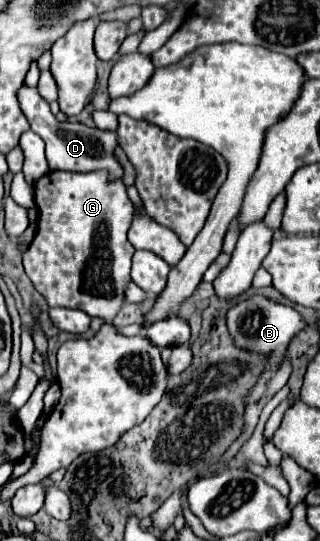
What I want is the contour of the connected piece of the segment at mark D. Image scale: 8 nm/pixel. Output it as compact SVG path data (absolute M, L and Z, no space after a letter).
M20 88L18 102L24 112L24 116L30 122L30 128L42 136L46 142L46 160L50 170L66 170L66 172L96 172L106 170L108 180L120 180L124 178L124 168L114 156L114 150L118 146L118 134L110 130L100 130L94 126L86 126L80 122L58 122L56 116L50 112L48 104L40 98L36 88Z

